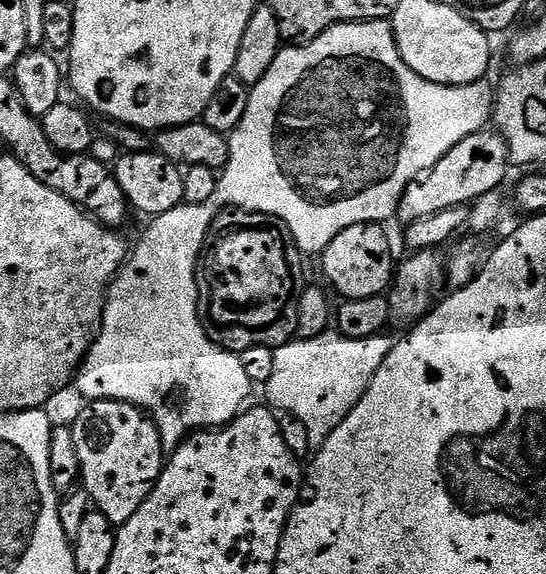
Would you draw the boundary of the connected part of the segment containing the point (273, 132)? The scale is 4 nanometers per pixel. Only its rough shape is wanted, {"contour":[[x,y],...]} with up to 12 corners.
{"contour":[[389,20],[282,47],[208,202],[149,229],[75,388],[216,430],[255,385],[199,311],[215,218],[302,253],[393,220],[482,131]]}

